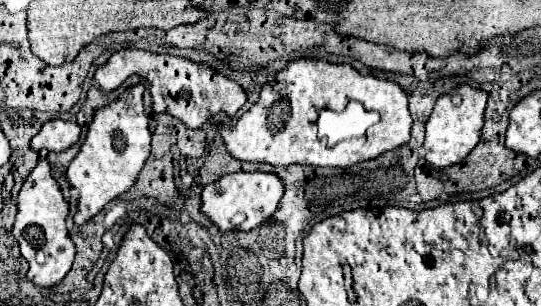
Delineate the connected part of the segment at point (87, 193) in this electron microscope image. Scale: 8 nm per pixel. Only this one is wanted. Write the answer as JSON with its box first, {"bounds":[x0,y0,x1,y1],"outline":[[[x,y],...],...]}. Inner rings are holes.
{"bounds":[67,83,151,225],"outline":[[[139,83],[123,93],[115,103],[99,109],[89,125],[87,139],[81,145],[79,155],[71,161],[67,169],[67,179],[71,187],[79,191],[79,205],[73,221],[77,225],[87,223],[103,207],[129,191],[137,181],[145,161],[151,155],[151,131],[147,127],[147,117],[143,113],[143,91],[145,87]]]}

